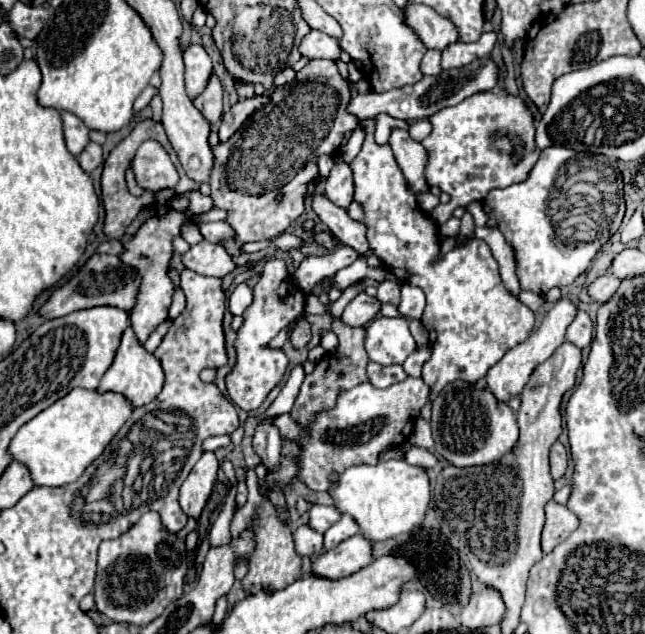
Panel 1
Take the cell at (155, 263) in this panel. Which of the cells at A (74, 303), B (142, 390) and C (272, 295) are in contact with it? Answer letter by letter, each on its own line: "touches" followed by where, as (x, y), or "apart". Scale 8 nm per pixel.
A: touches (138, 277)
B: touches (136, 335)
C: apart

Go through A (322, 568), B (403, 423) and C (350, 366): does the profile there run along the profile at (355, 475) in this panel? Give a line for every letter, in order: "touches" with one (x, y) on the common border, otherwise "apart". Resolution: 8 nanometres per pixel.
A: touches (366, 537)
B: touches (346, 469)
C: apart

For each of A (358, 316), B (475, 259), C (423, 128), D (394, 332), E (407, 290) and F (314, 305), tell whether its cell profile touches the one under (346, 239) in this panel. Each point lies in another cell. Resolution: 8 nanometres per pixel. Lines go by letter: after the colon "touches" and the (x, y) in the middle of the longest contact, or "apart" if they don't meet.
A: apart
B: touches (366, 234)
C: apart
D: apart
E: apart
F: apart

